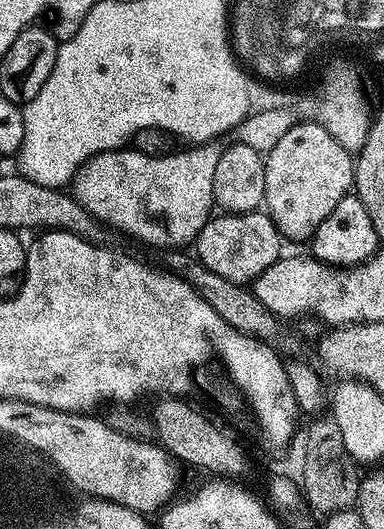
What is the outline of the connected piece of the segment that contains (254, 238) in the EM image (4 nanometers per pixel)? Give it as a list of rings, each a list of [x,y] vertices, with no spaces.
[[[264,210],[217,214],[209,219],[203,230],[199,230],[195,256],[203,266],[207,266],[207,270],[219,274],[219,278],[249,286],[259,278],[259,274],[263,274],[263,270],[267,270],[267,266],[281,259],[281,244],[283,237],[273,225],[269,213]]]

